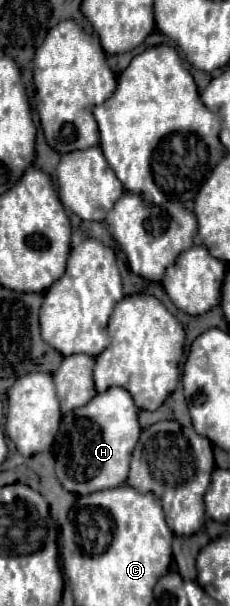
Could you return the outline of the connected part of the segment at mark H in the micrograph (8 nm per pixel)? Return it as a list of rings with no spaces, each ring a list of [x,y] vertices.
[[[110,387],[108,391],[98,393],[88,405],[66,413],[62,421],[72,445],[70,465],[66,479],[62,481],[68,491],[76,495],[88,495],[126,483],[130,455],[142,430],[138,422],[138,407],[126,389]]]

